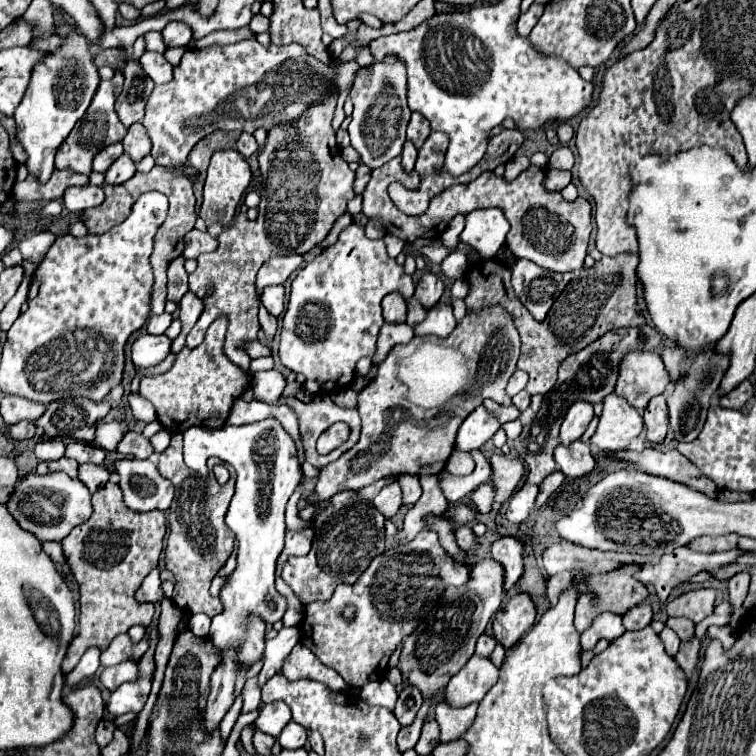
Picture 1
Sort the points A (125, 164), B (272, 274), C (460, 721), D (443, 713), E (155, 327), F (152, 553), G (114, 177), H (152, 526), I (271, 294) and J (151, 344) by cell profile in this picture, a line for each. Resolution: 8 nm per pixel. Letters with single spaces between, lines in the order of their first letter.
A G
B
C D
E
F H
I
J

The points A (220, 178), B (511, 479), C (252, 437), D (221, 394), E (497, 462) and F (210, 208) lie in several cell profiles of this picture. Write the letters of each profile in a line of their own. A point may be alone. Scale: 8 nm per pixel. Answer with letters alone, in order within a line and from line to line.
A F
B E
C
D

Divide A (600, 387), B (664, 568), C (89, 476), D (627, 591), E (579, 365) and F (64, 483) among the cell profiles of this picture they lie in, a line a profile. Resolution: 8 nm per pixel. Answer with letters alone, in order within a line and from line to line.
A E
B
C
D
F

